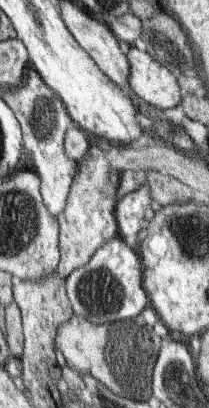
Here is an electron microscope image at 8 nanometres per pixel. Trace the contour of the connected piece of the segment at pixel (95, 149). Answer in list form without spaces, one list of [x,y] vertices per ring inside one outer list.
[[[102,143],[89,147],[87,160],[81,163],[69,191],[64,211],[57,215],[59,223],[60,262],[56,273],[66,279],[77,268],[84,267],[104,243],[116,237],[119,225],[115,216],[121,171],[109,170],[110,164]]]

